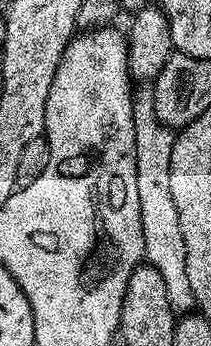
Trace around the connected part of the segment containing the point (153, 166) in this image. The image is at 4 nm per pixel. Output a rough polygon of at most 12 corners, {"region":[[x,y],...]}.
{"region":[[133,98],[144,259],[174,313],[195,301],[187,246],[171,199],[174,129]]}

